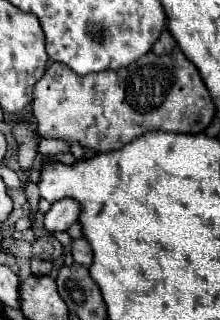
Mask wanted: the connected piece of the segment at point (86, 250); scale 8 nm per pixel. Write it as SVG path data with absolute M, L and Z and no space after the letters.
M79 238L79 240L73 240L73 246L71 246L71 254L73 254L73 260L81 266L91 266L91 260L93 260L93 252L91 252L91 246L87 244L85 238Z

